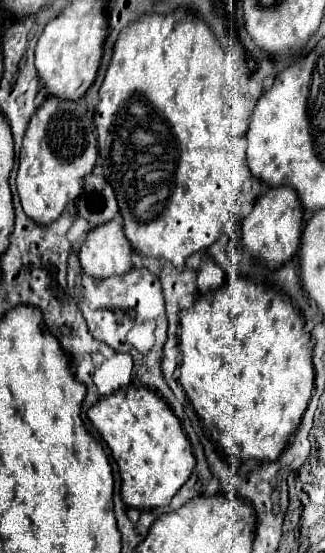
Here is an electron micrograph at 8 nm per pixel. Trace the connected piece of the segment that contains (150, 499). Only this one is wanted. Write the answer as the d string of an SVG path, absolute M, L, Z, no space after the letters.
M129 385L109 397L101 397L87 417L109 445L121 475L121 499L127 507L153 509L171 503L173 495L189 479L195 455L179 419L171 407L153 391Z

